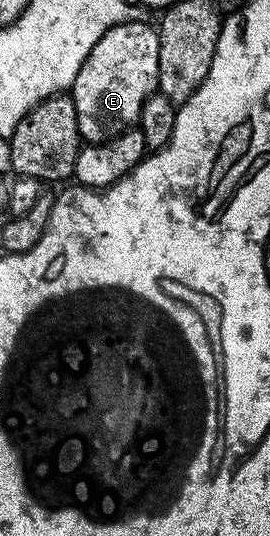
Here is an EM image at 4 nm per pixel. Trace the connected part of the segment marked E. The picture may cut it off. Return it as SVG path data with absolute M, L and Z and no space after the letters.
M137 18L112 26L112 30L92 46L74 85L68 89L68 95L74 99L78 132L83 141L100 144L137 125L144 102L158 86L159 54L157 31Z

